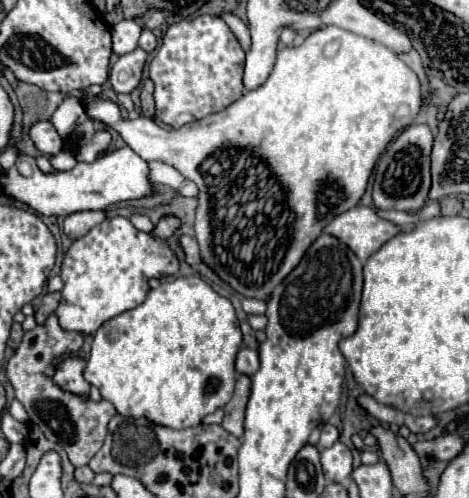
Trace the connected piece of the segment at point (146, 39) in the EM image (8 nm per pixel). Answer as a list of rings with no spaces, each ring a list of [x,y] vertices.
[[[143,29],[143,31],[141,31],[139,47],[141,47],[143,51],[147,51],[147,53],[151,53],[151,51],[157,47],[157,39],[155,39],[155,35],[153,35],[149,29]]]

